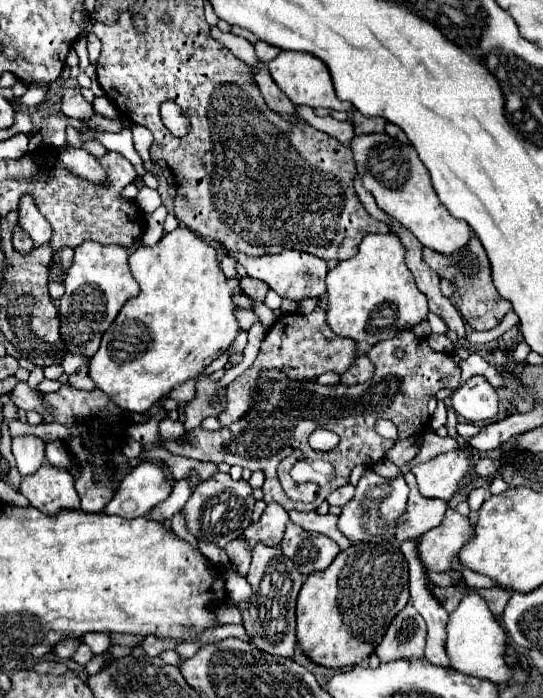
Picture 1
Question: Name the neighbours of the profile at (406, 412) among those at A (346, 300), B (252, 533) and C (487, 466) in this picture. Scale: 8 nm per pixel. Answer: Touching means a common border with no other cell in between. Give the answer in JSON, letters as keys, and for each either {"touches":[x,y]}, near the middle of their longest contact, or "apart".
{"A":{"touches":[391,335]},"B":{"touches":[278,504]},"C":"apart"}

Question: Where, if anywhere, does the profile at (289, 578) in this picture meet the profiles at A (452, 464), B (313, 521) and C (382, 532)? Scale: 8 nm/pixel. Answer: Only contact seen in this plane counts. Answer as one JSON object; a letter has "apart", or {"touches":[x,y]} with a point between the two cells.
{"A":"apart","B":"apart","C":"apart"}

